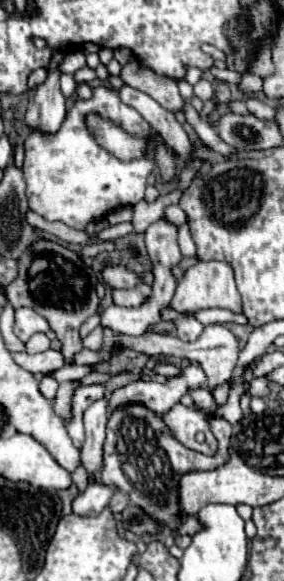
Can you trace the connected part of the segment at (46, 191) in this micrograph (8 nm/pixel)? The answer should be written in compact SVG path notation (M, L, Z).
M99 86L93 90L93 96L89 100L75 100L57 134L47 136L41 132L31 132L25 140L23 172L29 208L49 222L59 220L77 230L83 230L93 220L101 220L119 206L133 206L143 200L147 176L153 170L153 164L147 158L121 162L105 148L101 148L85 126L85 116L91 112L117 122L131 134L147 136L151 132L151 126L143 120L143 116L121 102L117 90Z

